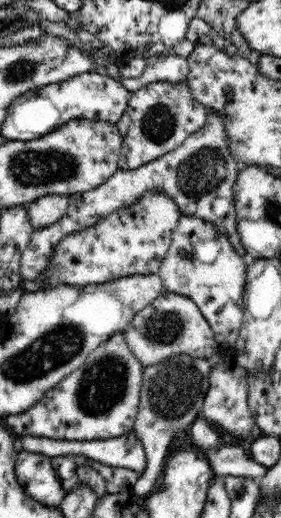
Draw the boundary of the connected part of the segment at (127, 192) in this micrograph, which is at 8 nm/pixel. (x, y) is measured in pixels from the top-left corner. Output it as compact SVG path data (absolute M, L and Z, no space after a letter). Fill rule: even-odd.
M213 108L207 109L205 125L190 135L176 150L162 154L134 170L119 168L110 178L92 190L69 195L69 205L66 214L44 228L36 228L31 234L28 247L22 251L19 261L18 273L23 280L36 281L48 270L52 260L56 258L56 246L69 234L94 226L109 214L118 209L129 207L138 202L146 193L164 193L178 205L180 212L186 216L196 216L206 222L213 222L231 242L236 251L240 251L243 258L248 259L240 243L237 231L236 211L233 202L234 185L242 164L232 154L227 141L225 118L215 112ZM216 200L224 200L230 204L224 216L216 216L212 204Z

